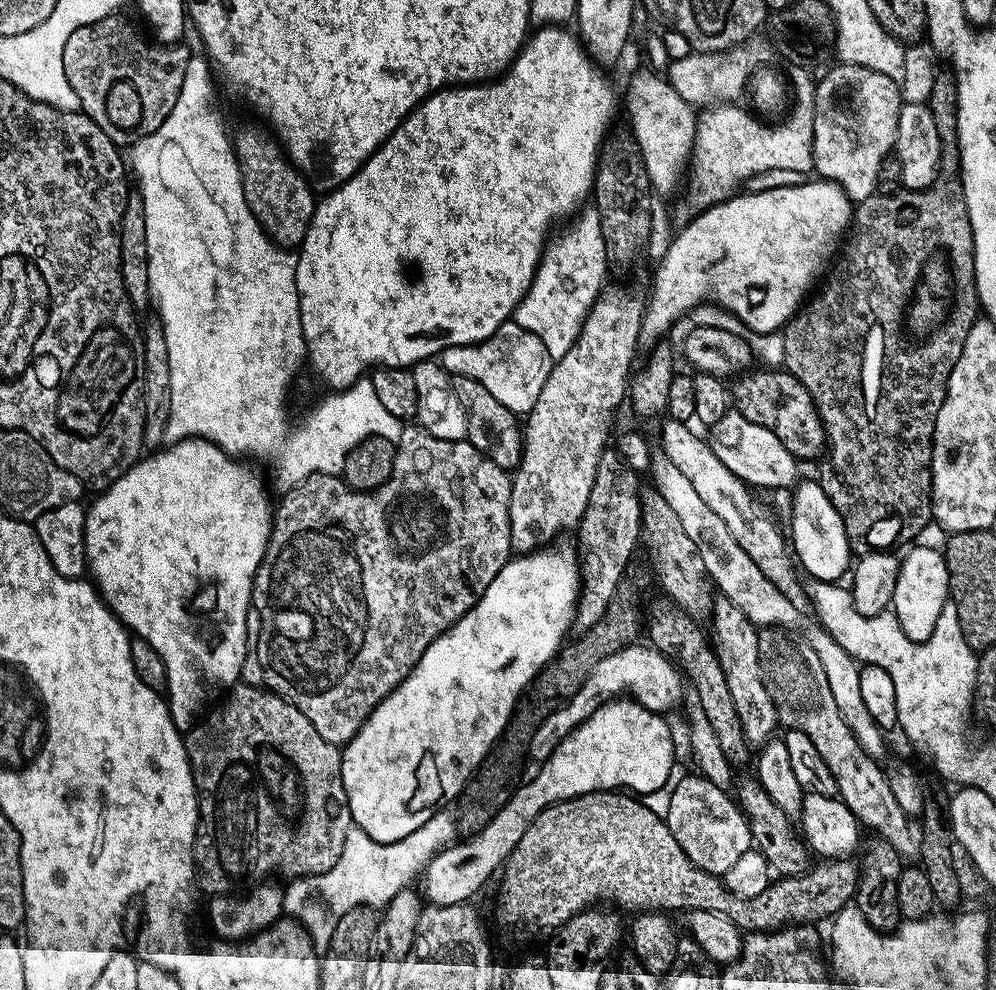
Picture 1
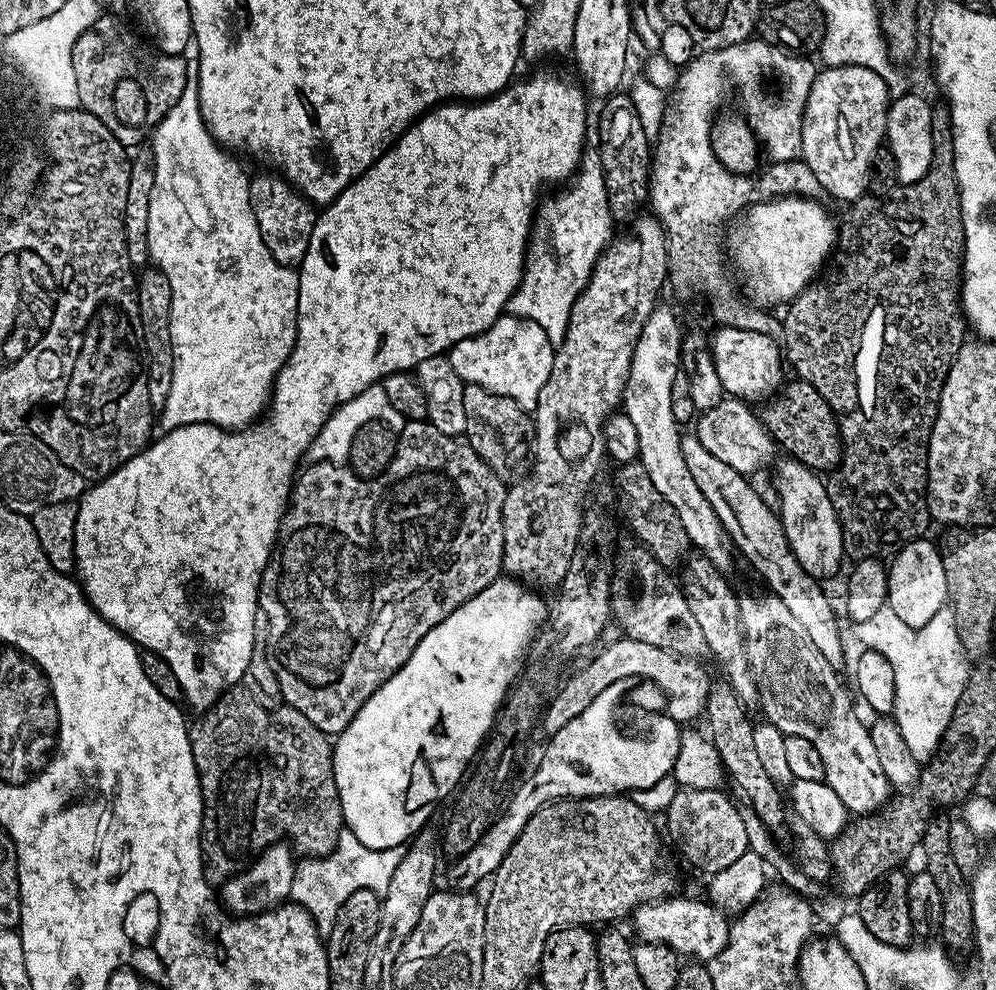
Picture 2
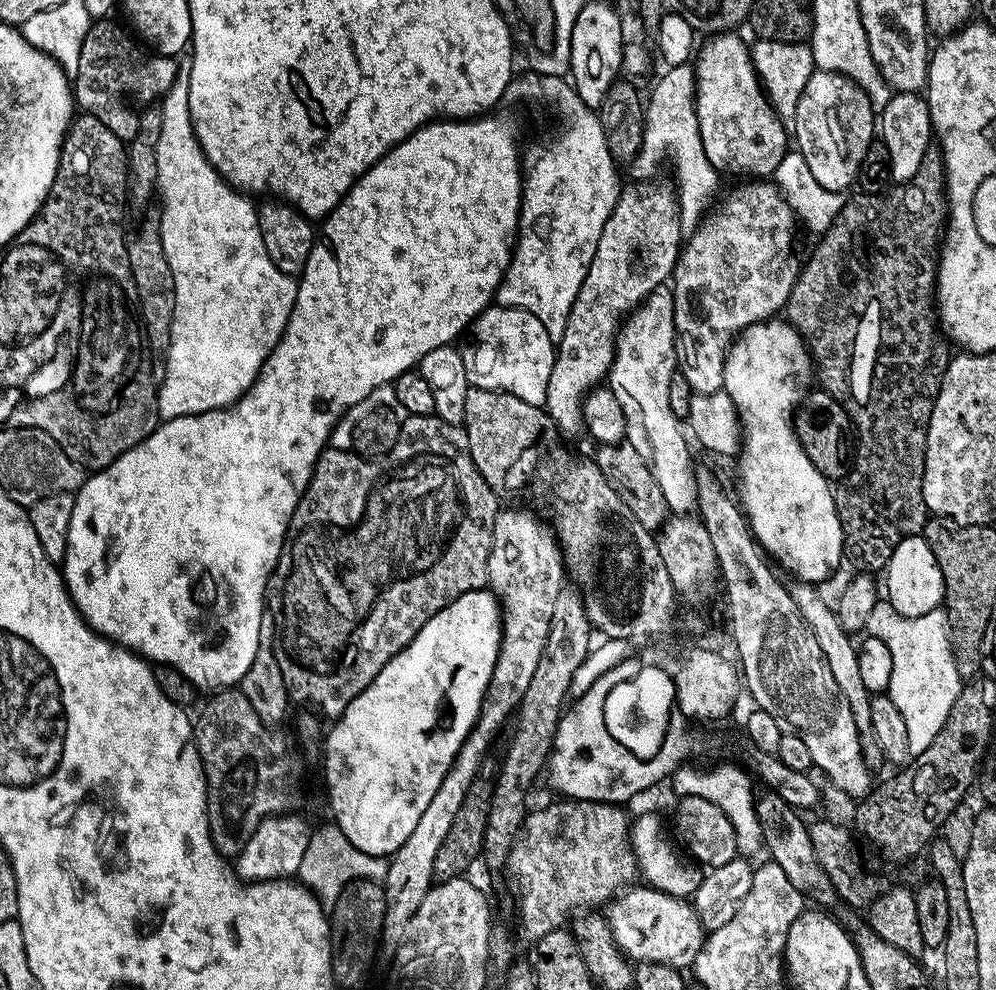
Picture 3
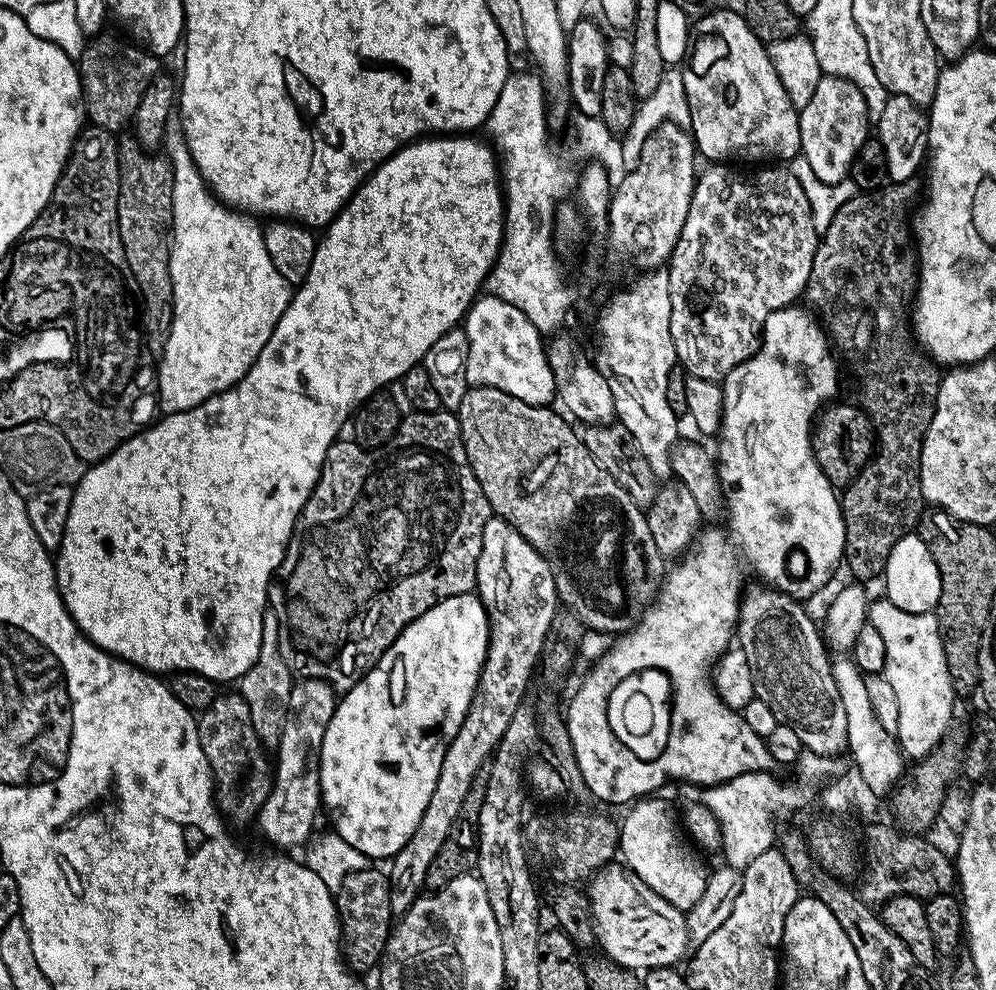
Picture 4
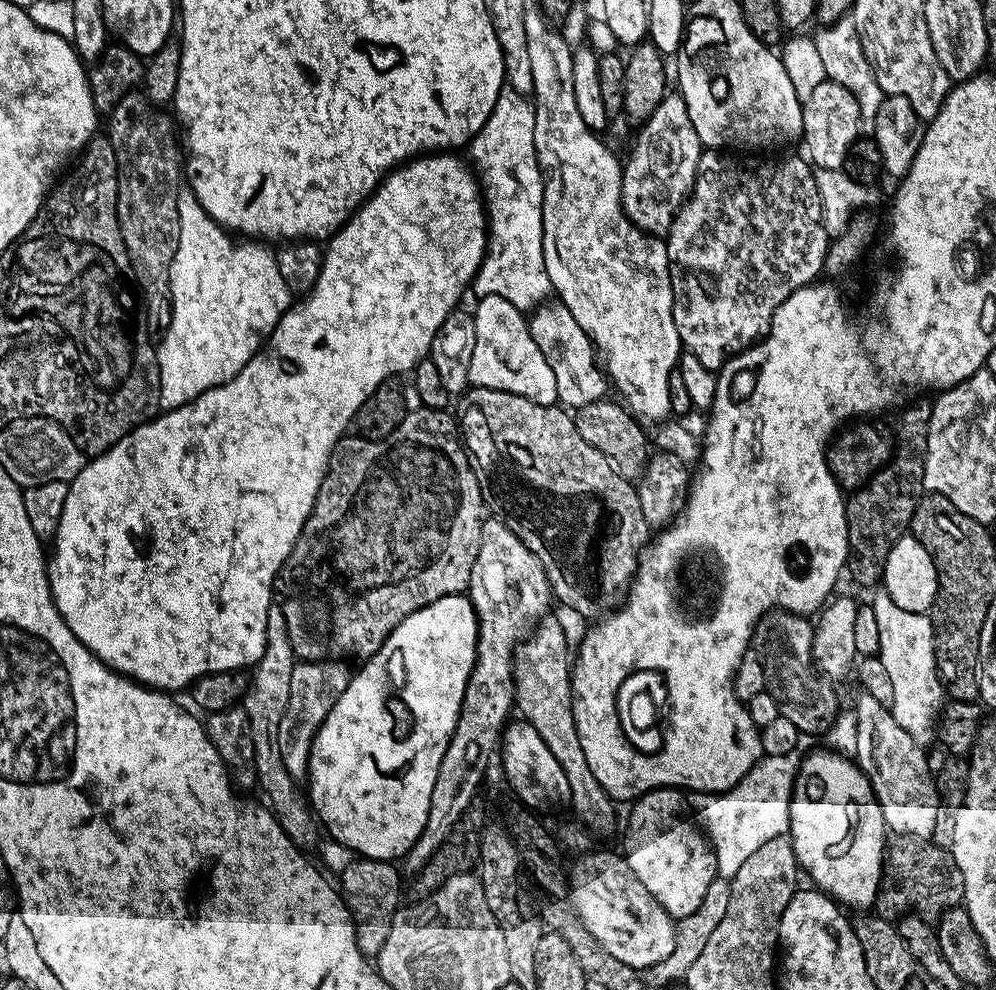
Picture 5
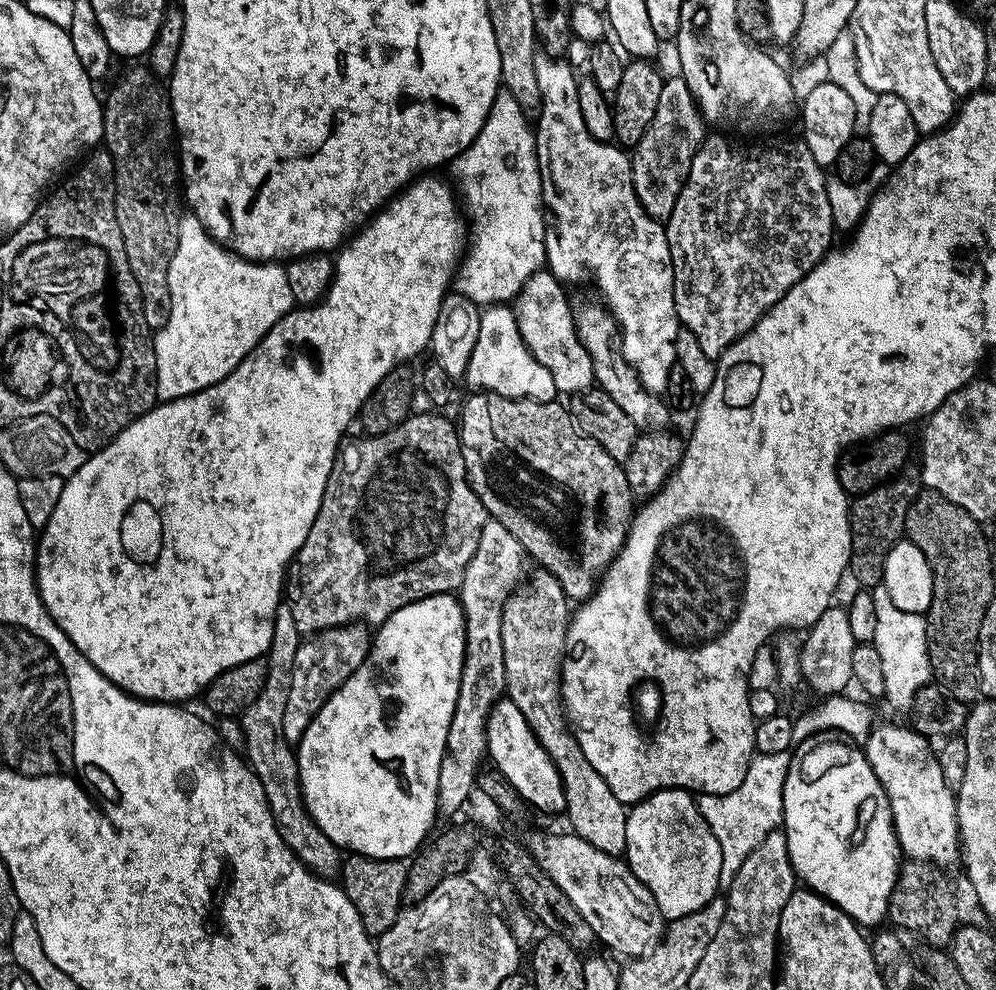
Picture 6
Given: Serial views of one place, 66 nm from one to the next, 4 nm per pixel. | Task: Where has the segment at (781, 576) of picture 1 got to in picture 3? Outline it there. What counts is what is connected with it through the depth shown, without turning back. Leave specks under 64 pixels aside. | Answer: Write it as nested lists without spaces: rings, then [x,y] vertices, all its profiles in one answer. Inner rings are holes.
[[[792,582],[792,584],[787,585],[787,589],[794,598],[798,610],[803,614],[805,622],[810,626],[810,630],[816,639],[816,645],[820,647],[826,662],[830,666],[830,674],[834,674],[834,682],[838,682],[838,690],[842,690],[846,702],[850,702],[850,710],[854,714],[854,722],[857,728],[861,730],[871,729],[870,706],[872,701],[866,686],[862,686],[862,677],[858,670],[858,658],[856,657],[857,645],[854,643],[853,637],[840,625],[840,619],[836,616],[835,611],[826,607],[825,603],[818,598],[813,585]]]

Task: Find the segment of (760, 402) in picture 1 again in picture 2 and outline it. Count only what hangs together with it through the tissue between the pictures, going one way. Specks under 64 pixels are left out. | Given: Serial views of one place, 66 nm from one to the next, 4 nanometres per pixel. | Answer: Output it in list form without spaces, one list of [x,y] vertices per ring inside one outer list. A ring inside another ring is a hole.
[[[799,378],[790,380],[779,389],[775,398],[769,399],[763,405],[765,406],[764,412],[762,411],[764,426],[777,445],[783,451],[784,448],[788,451],[785,453],[791,459],[798,461],[799,464],[805,464],[817,474],[831,473],[832,469],[840,463],[840,455],[844,453],[844,444],[840,440],[840,427],[834,410],[830,410],[826,398],[822,398],[822,394],[818,394],[818,390],[810,386],[810,382]]]

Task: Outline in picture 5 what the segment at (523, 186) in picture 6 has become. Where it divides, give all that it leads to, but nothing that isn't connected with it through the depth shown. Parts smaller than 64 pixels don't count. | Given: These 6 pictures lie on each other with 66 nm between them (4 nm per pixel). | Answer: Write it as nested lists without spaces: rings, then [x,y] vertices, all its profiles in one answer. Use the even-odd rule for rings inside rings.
[[[507,86],[500,89],[498,102],[490,110],[490,118],[478,130],[470,145],[471,163],[480,181],[484,206],[488,214],[488,248],[484,251],[484,261],[476,271],[470,288],[477,297],[497,296],[506,298],[514,307],[532,310],[547,301],[552,292],[552,283],[546,274],[542,258],[542,198],[544,197],[544,173],[534,150],[534,114],[536,105],[525,93]]]

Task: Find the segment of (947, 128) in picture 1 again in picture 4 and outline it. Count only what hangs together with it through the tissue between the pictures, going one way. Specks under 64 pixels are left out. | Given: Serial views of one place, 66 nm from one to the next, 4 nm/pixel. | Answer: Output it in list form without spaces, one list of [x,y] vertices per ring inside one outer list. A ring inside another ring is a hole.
[[[915,179],[901,180],[892,182],[887,185],[886,190],[878,192],[860,192],[859,195],[850,198],[836,214],[833,221],[830,222],[823,235],[819,237],[816,253],[814,254],[814,262],[810,266],[810,278],[806,289],[806,300],[816,307],[815,315],[822,321],[823,327],[826,329],[827,335],[830,337],[831,343],[837,349],[841,348],[844,352],[864,352],[864,365],[860,368],[860,400],[858,399],[859,407],[863,408],[864,413],[870,418],[873,428],[876,430],[877,449],[871,460],[868,461],[866,467],[858,474],[858,478],[854,478],[854,482],[850,482],[848,487],[843,489],[840,496],[840,513],[842,514],[842,522],[844,523],[844,559],[850,564],[850,569],[853,570],[855,579],[860,582],[869,582],[875,578],[883,577],[884,567],[890,558],[890,550],[894,550],[894,546],[903,536],[909,535],[919,525],[920,517],[926,511],[926,501],[922,494],[922,486],[920,485],[920,459],[922,458],[922,442],[926,430],[930,426],[930,418],[934,418],[934,410],[938,402],[938,390],[942,379],[941,369],[938,367],[935,360],[931,356],[925,354],[914,335],[912,325],[910,323],[910,301],[915,297],[918,287],[918,248],[914,243],[914,232],[908,229],[908,207],[912,204],[912,199],[915,198],[916,192]]]

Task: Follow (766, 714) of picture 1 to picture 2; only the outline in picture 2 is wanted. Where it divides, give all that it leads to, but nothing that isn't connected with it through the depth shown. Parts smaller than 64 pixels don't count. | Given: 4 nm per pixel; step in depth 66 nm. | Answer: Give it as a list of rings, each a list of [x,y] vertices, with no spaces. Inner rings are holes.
[[[693,555],[689,562],[690,564],[686,568],[685,581],[683,580],[687,605],[693,611],[694,618],[697,619],[698,626],[701,627],[702,634],[705,635],[708,651],[712,658],[716,658],[725,680],[738,694],[745,707],[755,707],[759,703],[759,692],[753,674],[749,670],[748,655],[745,654],[747,641],[744,639],[740,627],[739,595],[728,584],[725,573],[718,571],[706,556]]]

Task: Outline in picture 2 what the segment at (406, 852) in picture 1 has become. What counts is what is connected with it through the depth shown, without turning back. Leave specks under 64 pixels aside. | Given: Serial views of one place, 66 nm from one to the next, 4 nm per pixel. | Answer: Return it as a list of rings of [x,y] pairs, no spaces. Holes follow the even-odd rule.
[[[345,830],[337,837],[332,852],[325,856],[304,858],[297,863],[291,899],[303,906],[311,914],[317,930],[326,934],[334,926],[334,918],[338,918],[342,902],[346,902],[354,890],[365,888],[383,894],[386,886],[390,886],[390,878],[394,878],[394,870],[398,870],[401,855],[400,848],[374,850],[362,846],[352,832]]]

